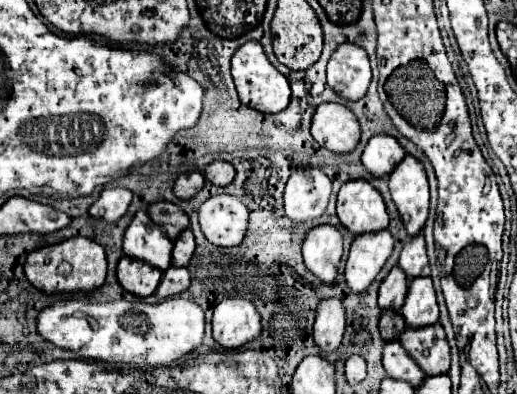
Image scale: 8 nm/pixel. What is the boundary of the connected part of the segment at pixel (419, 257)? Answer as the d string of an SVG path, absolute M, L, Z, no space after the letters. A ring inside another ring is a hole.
M416 235L412 237L402 253L400 253L400 261L398 265L402 267L402 271L408 275L408 279L414 279L414 277L422 277L422 275L428 275L428 255L426 255L426 243L424 243L424 235Z

